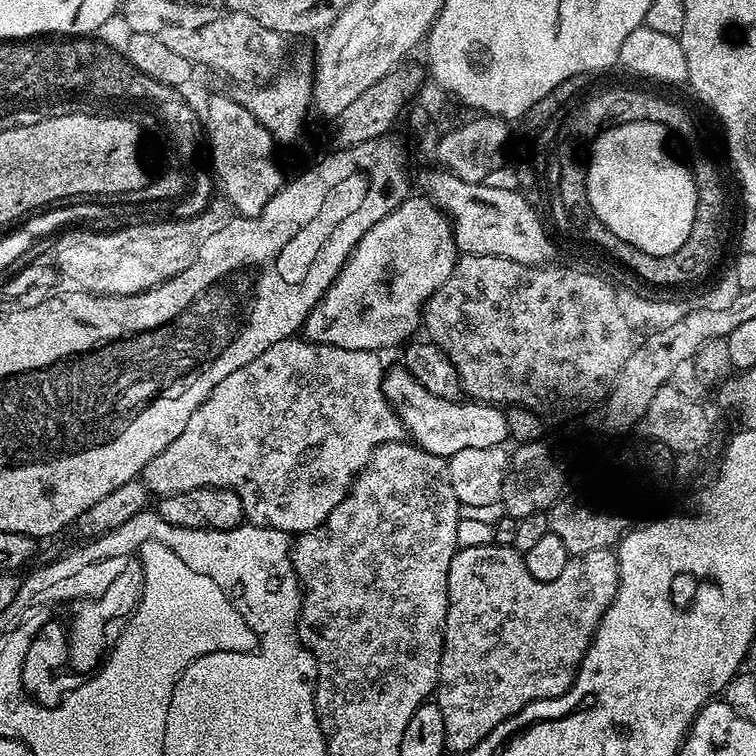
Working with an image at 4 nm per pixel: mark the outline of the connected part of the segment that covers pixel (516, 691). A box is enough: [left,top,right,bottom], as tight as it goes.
[434,542,616,754]

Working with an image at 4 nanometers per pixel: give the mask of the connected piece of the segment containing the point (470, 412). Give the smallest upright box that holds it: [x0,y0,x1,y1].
[384,367,509,458]

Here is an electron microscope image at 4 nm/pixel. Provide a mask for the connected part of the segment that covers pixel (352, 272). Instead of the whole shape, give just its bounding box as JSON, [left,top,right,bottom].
[302,195,458,352]

